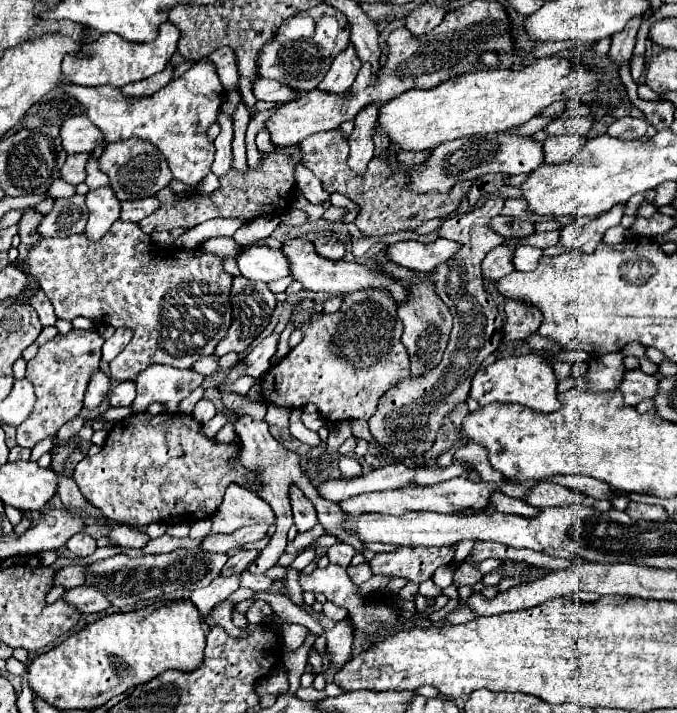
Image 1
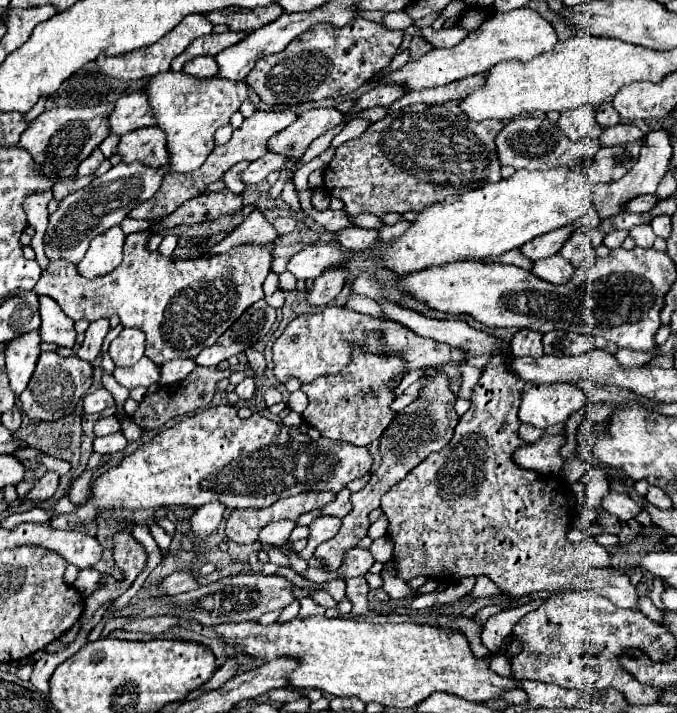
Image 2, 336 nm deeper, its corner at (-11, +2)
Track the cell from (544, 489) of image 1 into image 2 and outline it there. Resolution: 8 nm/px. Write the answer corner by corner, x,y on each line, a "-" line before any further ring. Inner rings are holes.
610,491
602,499
602,509
616,515
620,521
630,521
640,513
640,505
634,499
630,499
626,493
616,493
616,491

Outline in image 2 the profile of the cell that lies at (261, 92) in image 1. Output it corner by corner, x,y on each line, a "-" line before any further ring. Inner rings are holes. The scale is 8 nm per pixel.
166,71
148,81
144,87
150,105
156,113
158,127
164,129
168,137
168,153
172,157
172,171
194,171
198,169
210,151
214,149
214,131
226,125
232,113
238,111
240,103
248,99
248,87
244,81
220,81
186,77
184,73

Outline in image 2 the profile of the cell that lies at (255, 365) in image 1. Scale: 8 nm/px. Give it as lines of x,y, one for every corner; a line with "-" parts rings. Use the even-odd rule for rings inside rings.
246,377
246,379
236,387
236,395
238,395
242,401
250,401
252,395
254,395
254,379
252,379
252,377

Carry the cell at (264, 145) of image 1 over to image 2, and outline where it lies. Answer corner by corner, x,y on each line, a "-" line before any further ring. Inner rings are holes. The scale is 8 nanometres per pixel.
150,233
128,235
120,267
96,281
80,277
68,261
50,261
34,291
52,297
72,321
118,315
124,327
138,327
146,333
144,355
156,365
170,359
194,359
204,347
214,345
250,305
264,297
262,283
270,273
272,259
266,247
238,245
226,255
174,263
160,257
158,251
150,253
146,249
148,237

